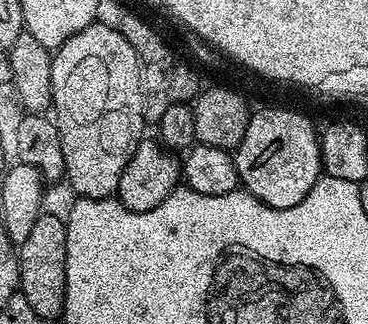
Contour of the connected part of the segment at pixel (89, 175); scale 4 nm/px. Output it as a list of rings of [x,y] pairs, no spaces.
[[[94,21],[69,36],[54,51],[51,60],[51,106],[53,121],[61,136],[61,156],[65,156],[65,182],[68,182],[79,198],[109,198],[118,191],[121,172],[125,164],[133,160],[140,142],[144,141],[143,85],[139,79],[139,57],[137,52],[113,28]]]

